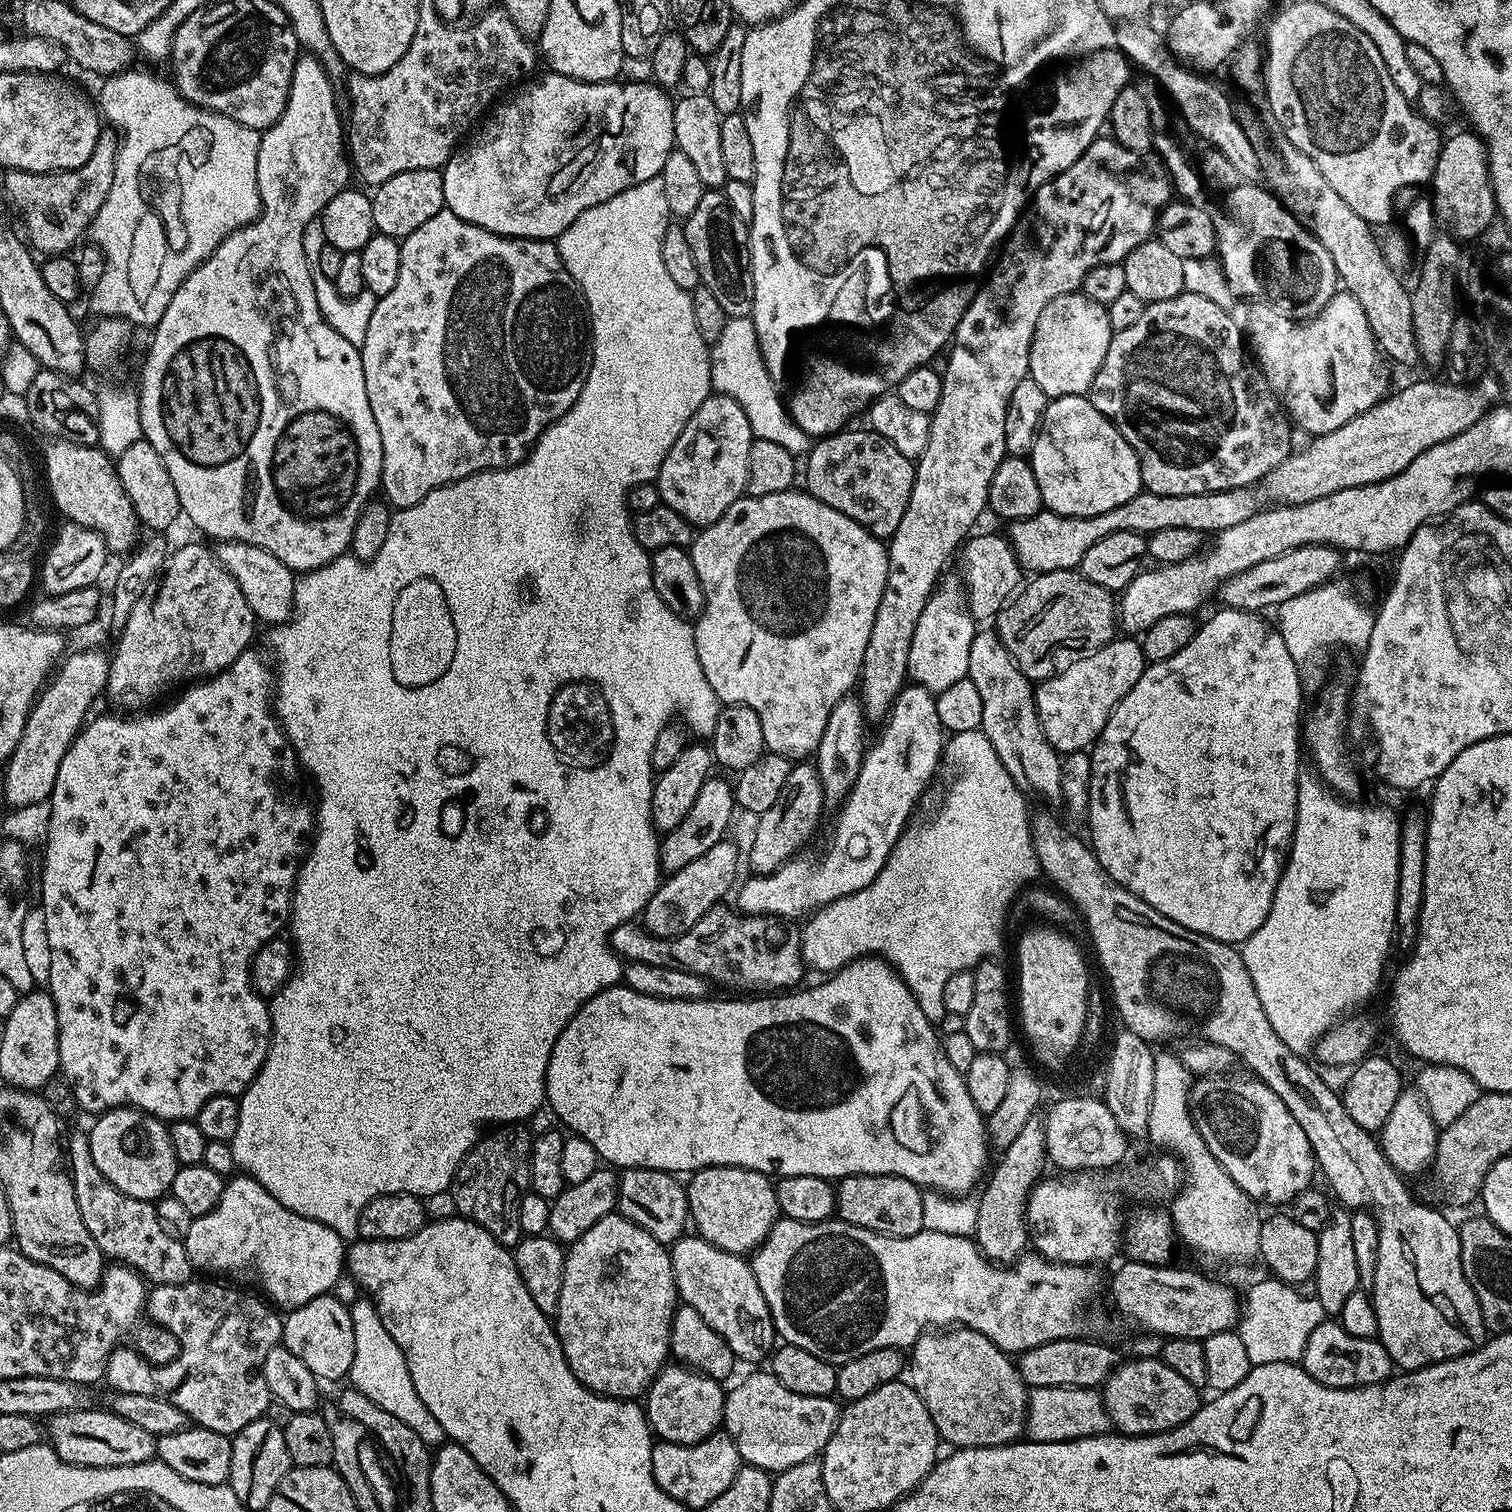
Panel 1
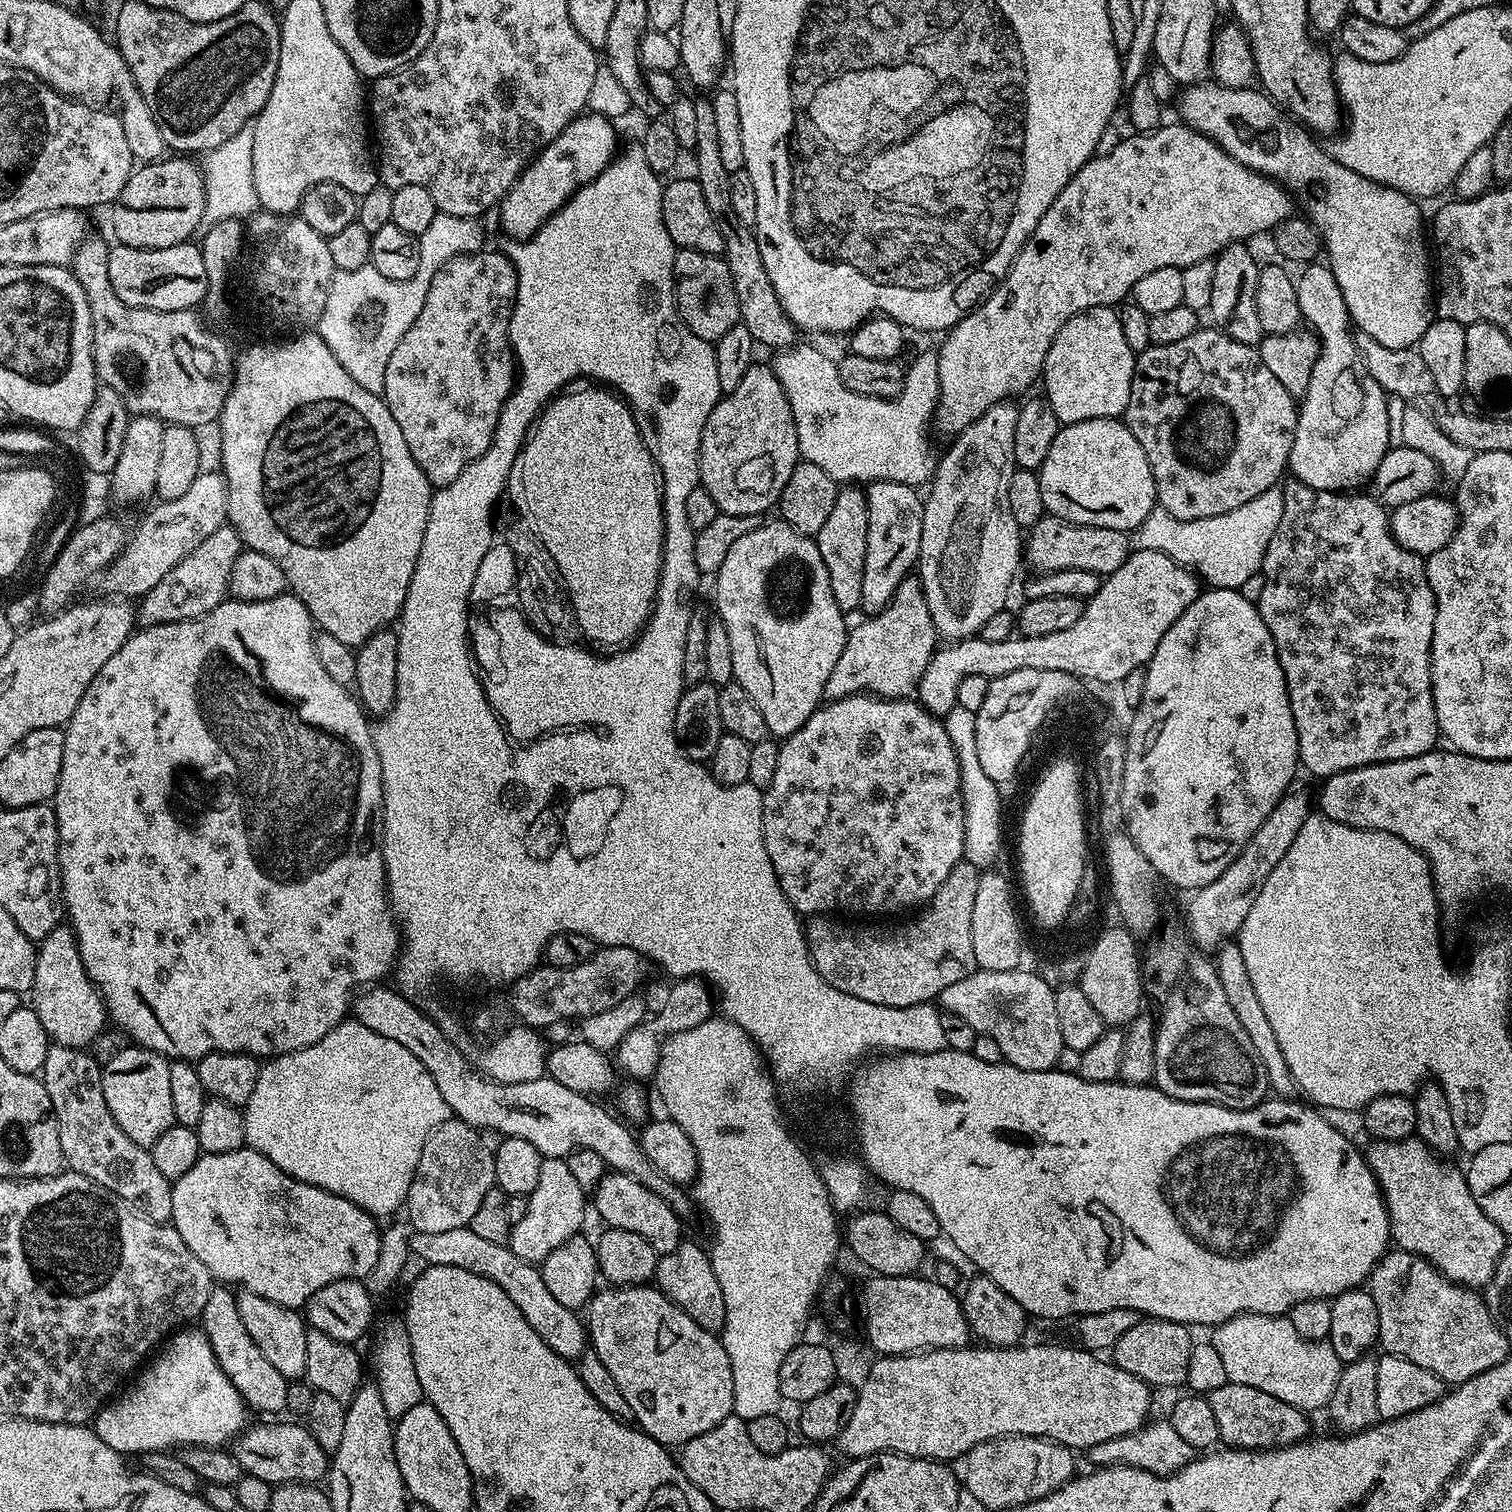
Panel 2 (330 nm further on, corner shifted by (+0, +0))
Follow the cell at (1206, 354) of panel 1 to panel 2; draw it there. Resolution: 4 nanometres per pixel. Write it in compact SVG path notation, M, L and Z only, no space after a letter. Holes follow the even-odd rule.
M1215 326L1197 327L1194 334L1182 338L1179 342L1169 344L1152 344L1145 352L1136 357L1134 382L1130 386L1130 402L1123 414L1123 421L1128 425L1130 434L1138 438L1138 446L1146 454L1150 462L1150 470L1156 483L1156 502L1166 510L1166 514L1174 514L1179 520L1196 520L1214 518L1218 514L1228 514L1230 510L1238 510L1250 498L1258 498L1266 490L1277 487L1281 483L1280 475L1285 475L1290 446L1294 446L1294 430L1296 429L1297 401L1287 392L1285 386L1274 378L1274 373L1266 366L1260 357L1259 347L1242 342L1234 342L1224 332Z

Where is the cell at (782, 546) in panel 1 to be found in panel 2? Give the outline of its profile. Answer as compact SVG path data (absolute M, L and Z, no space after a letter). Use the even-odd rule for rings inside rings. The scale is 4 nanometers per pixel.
M761 523L730 546L722 566L714 573L715 615L724 623L726 635L730 637L733 681L754 698L754 706L758 706L762 718L766 718L769 733L783 738L798 731L825 699L826 678L830 678L838 658L842 658L850 624L844 621L846 613L834 602L830 574L826 574L826 562L822 562L822 554L818 554L815 539L798 534L786 523L775 523Z

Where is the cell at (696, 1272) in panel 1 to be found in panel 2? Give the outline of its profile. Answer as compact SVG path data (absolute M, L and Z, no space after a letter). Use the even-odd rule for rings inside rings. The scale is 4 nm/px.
M609 1171L602 1178L600 1185L596 1187L594 1199L596 1199L596 1212L605 1220L603 1223L607 1227L630 1230L646 1238L646 1242L650 1242L650 1246L658 1254L674 1250L681 1244L681 1217L676 1215L676 1211L667 1202L658 1198L654 1190L642 1186L642 1182L621 1172Z

